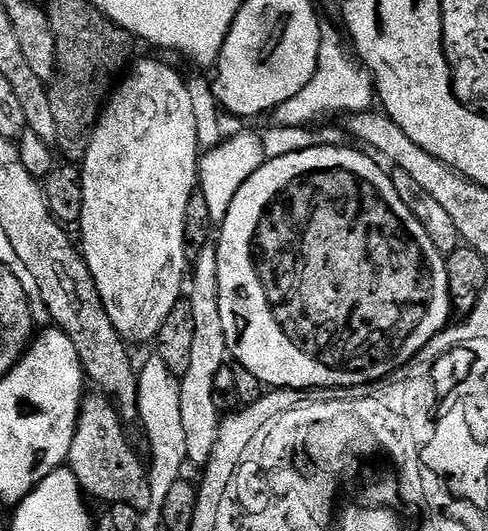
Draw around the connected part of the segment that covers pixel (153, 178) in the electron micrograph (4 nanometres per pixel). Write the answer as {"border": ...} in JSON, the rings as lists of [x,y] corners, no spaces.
{"border":[[[152,58],[146,59],[145,62],[138,62],[127,71],[123,81],[111,91],[104,109],[100,111],[100,118],[96,122],[90,140],[90,148],[82,163],[80,187],[84,197],[84,207],[78,223],[78,229],[80,229],[78,246],[84,255],[84,263],[88,265],[90,276],[98,288],[98,296],[102,296],[106,316],[110,316],[120,337],[129,344],[135,344],[135,342],[151,343],[155,339],[156,333],[162,328],[164,321],[173,317],[175,310],[172,309],[175,308],[176,301],[180,298],[180,289],[183,286],[185,289],[184,221],[186,220],[186,204],[190,204],[190,196],[197,193],[198,190],[198,151],[201,149],[198,144],[198,132],[194,132],[194,108],[190,105],[190,92],[185,77],[181,77],[172,67],[166,66],[162,62],[155,62]]]}

